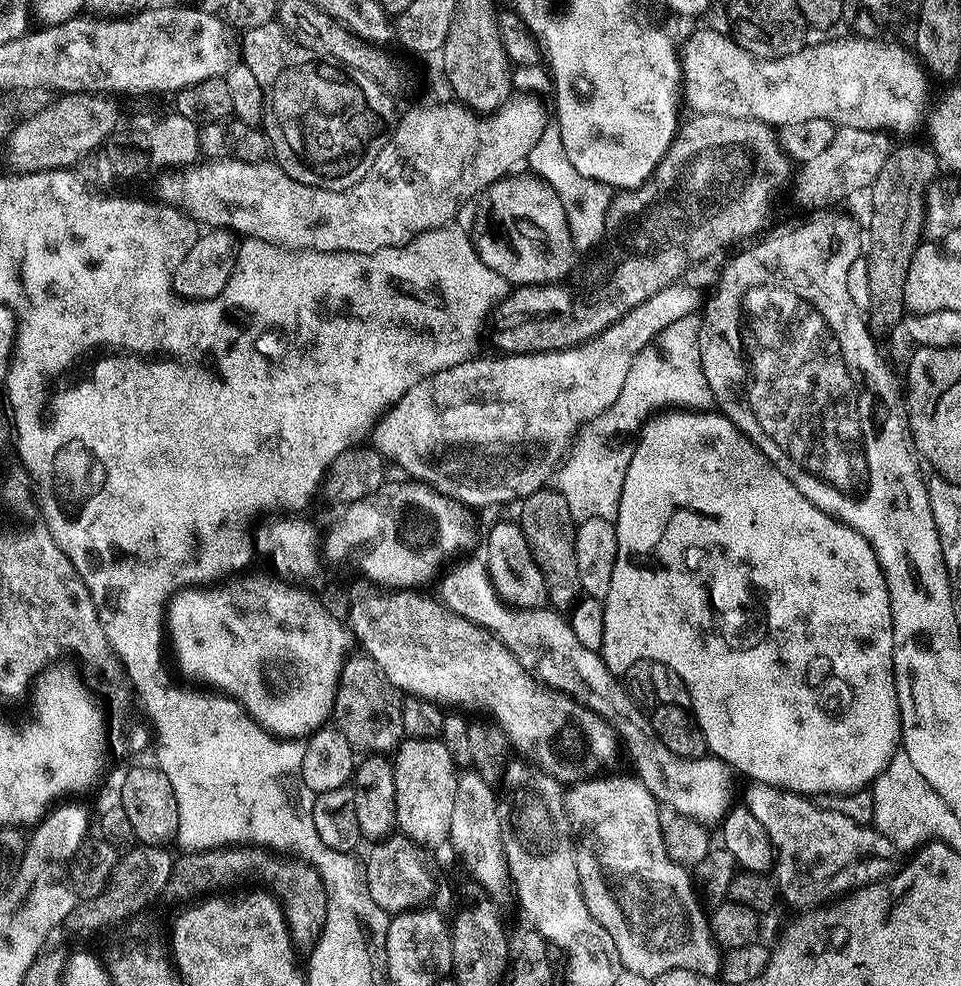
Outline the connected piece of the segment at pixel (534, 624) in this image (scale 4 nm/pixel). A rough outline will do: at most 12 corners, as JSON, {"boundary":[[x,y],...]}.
{"boundary":[[483,559],[440,603],[497,636],[540,683],[616,729],[663,807],[719,825],[732,769],[672,753],[599,651],[551,606],[513,608]]}

